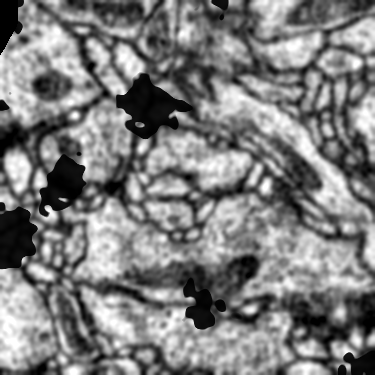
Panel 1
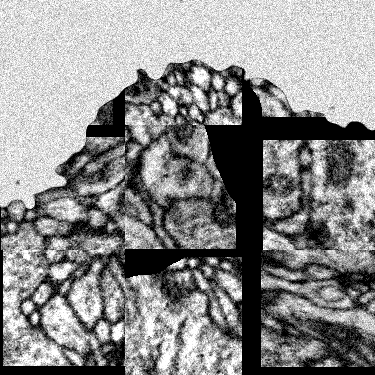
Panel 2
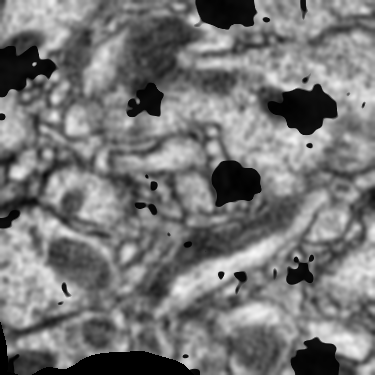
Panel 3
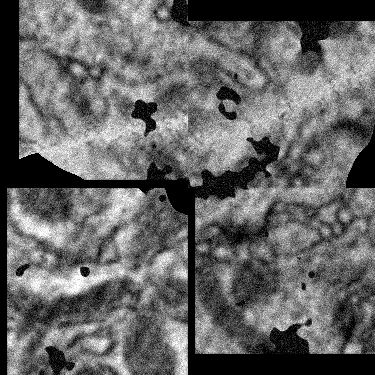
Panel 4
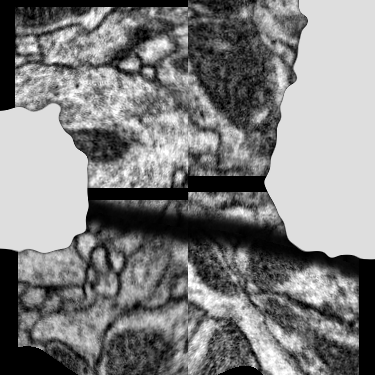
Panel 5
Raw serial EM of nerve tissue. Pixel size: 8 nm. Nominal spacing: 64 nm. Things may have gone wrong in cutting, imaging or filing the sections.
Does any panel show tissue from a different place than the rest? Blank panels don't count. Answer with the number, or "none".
none

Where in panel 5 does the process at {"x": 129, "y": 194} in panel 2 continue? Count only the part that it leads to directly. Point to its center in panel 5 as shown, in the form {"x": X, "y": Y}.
{"x": 187, "y": 286}

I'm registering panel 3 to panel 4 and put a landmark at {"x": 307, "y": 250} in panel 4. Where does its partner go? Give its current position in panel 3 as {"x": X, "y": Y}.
{"x": 310, "y": 221}

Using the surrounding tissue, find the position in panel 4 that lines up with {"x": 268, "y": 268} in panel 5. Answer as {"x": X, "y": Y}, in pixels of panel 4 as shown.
{"x": 148, "y": 328}

